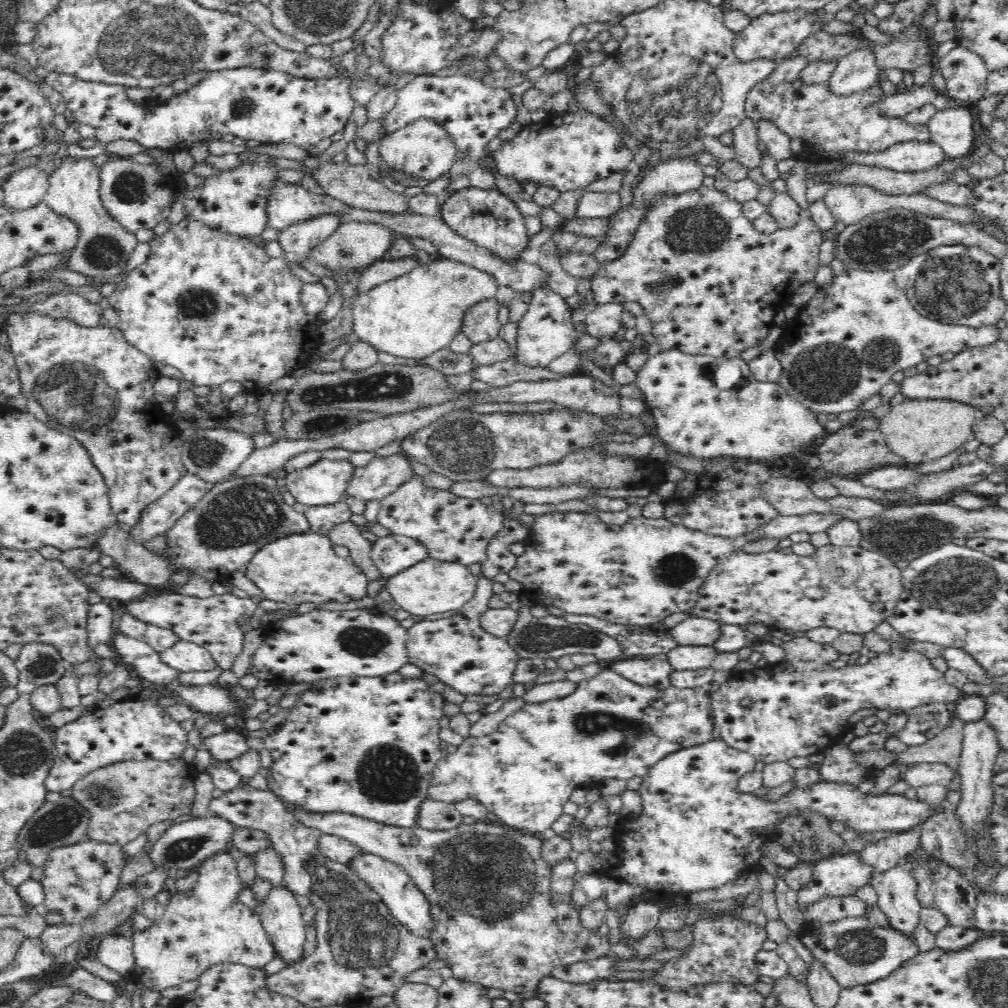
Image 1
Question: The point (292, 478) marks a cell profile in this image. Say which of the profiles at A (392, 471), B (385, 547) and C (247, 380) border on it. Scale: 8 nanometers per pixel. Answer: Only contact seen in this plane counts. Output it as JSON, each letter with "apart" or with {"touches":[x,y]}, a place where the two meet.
{"A":{"touches":[346,483]},"B":"apart","C":"apart"}

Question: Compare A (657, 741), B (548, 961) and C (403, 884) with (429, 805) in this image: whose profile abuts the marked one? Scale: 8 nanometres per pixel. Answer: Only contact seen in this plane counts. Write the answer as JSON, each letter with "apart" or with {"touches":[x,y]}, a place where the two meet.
{"A":{"touches":[440,801]},"B":{"touches":[438,829]},"C":"apart"}

